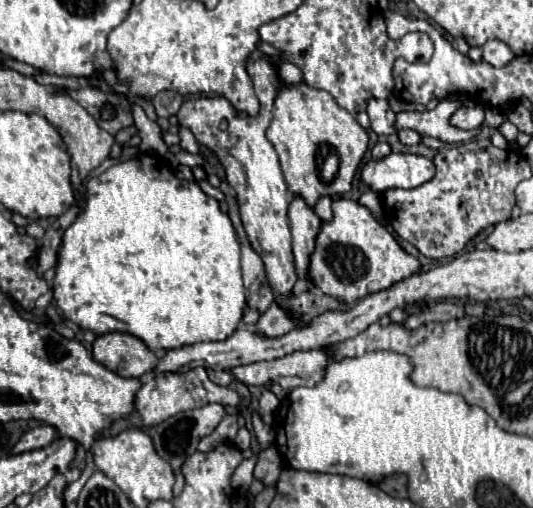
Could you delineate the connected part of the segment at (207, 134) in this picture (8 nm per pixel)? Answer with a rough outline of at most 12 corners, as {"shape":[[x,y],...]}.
{"shape":[[268,60],[246,70],[260,100],[186,100],[176,116],[214,150],[274,292],[294,270],[290,190],[266,138],[282,82]]}

